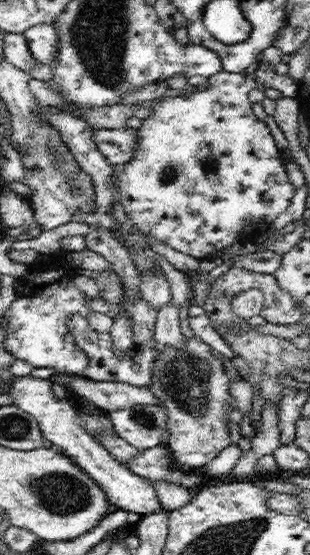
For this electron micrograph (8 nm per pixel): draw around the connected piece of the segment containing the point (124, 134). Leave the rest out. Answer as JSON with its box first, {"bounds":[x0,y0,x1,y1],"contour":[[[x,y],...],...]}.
{"bounds":[90,128,136,166],"contour":[[[92,128],[90,136],[92,136],[100,155],[113,166],[122,165],[132,157],[132,151],[136,145],[134,128]]]}

